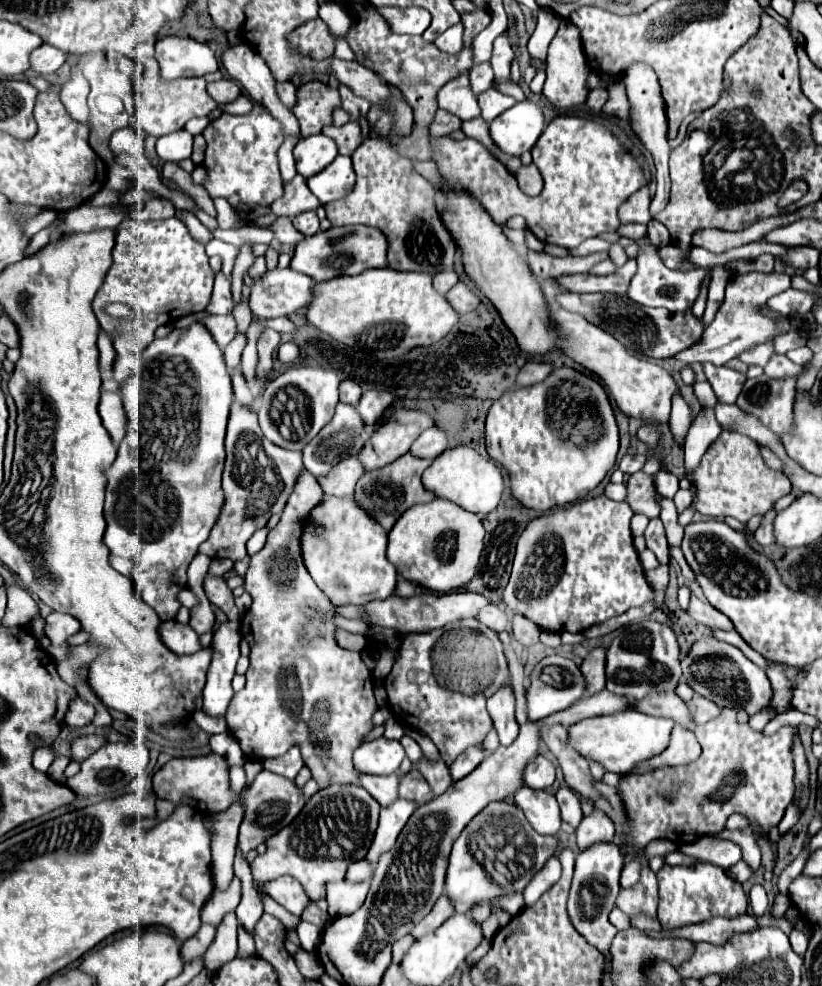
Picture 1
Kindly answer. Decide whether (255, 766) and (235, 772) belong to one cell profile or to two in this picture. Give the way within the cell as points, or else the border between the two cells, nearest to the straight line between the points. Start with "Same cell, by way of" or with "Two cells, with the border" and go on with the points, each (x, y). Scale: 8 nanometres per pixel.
Two cells, with the border (242, 794), (242, 789), (244, 788), (246, 783), (246, 773), (244, 766)

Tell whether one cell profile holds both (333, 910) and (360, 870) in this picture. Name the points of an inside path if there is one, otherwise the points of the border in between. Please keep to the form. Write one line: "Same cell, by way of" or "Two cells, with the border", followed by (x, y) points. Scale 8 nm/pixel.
Two cells, with the border (344, 880), (349, 880), (355, 883), (362, 883), (370, 880)

